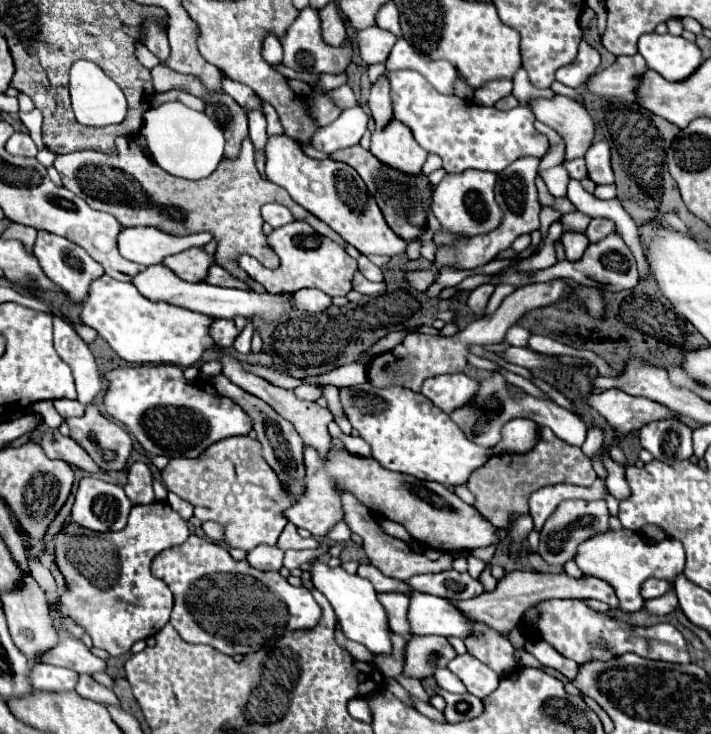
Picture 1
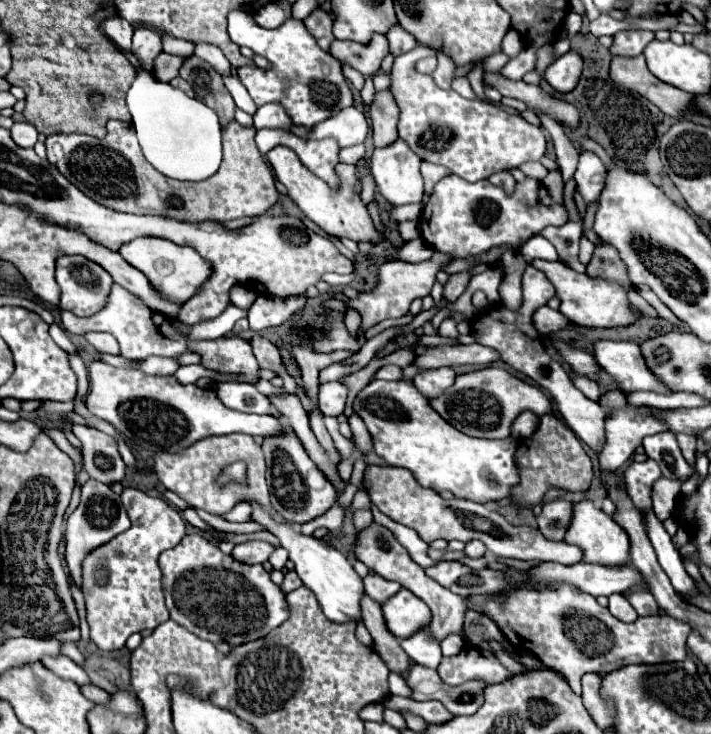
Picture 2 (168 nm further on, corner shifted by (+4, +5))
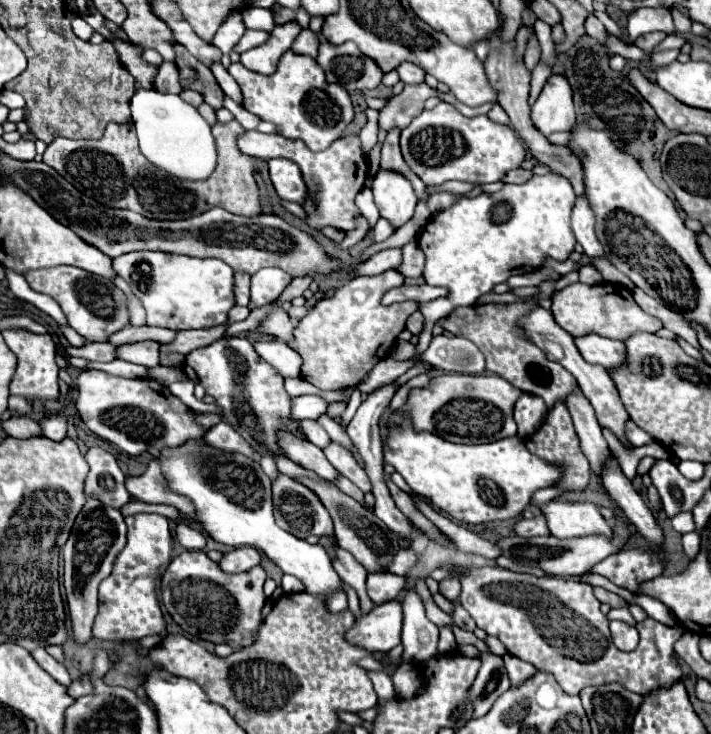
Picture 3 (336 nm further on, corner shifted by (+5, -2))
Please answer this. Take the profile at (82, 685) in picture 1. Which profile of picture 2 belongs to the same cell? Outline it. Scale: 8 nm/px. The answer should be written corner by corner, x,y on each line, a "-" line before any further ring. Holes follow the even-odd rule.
46,657
46,659
42,659
42,665
46,667
46,669
50,669
52,673
56,673
58,677
62,677
62,679
70,679
70,681
74,681
76,685
90,685
90,679
88,679
88,675
86,675
86,671
82,669
82,667
78,667
72,659
68,659
68,657

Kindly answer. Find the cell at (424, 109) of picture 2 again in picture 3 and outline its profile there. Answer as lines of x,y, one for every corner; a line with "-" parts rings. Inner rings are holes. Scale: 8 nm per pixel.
439,102
433,110
423,110
401,132
401,152
411,168
427,186
441,186
449,180
471,184
497,182
507,170
525,160
525,146
509,126
491,122
487,116
467,118
451,104

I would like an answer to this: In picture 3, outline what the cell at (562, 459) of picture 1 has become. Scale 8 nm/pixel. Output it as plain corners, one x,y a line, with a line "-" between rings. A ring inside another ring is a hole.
557,402
547,412
547,418
541,424
541,428
535,434
531,434
525,440
525,444
533,454
537,454
537,456
541,456
541,458
545,458
549,462
559,462
559,464
565,466
565,474
563,474
563,478
561,478
561,482
557,486
565,486
569,492
581,492
587,486
593,470
591,470
585,454
581,452
579,438
577,438
577,432
575,432
575,426
573,426
573,420
571,420
571,414
569,414
565,402

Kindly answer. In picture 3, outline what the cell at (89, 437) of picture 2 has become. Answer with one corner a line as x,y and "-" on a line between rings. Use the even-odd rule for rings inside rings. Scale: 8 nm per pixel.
93,446
85,458
89,462
89,474
85,480
87,496
97,498
101,504
117,510
131,502
129,492
125,490
125,474
121,472
113,454

